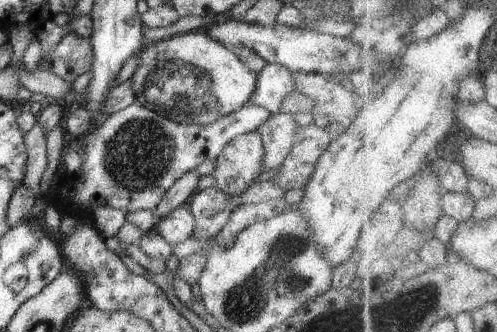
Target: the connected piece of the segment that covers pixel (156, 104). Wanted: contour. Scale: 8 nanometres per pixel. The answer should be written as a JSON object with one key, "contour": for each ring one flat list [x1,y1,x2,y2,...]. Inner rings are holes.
{"contour":[[201,31,181,33,146,44,139,56,138,67,130,78,133,90,137,91,139,87,137,100,145,105,145,108,178,123,206,125,219,117,238,111,247,104,258,79,258,74,250,71,246,64,237,58,233,49]]}

